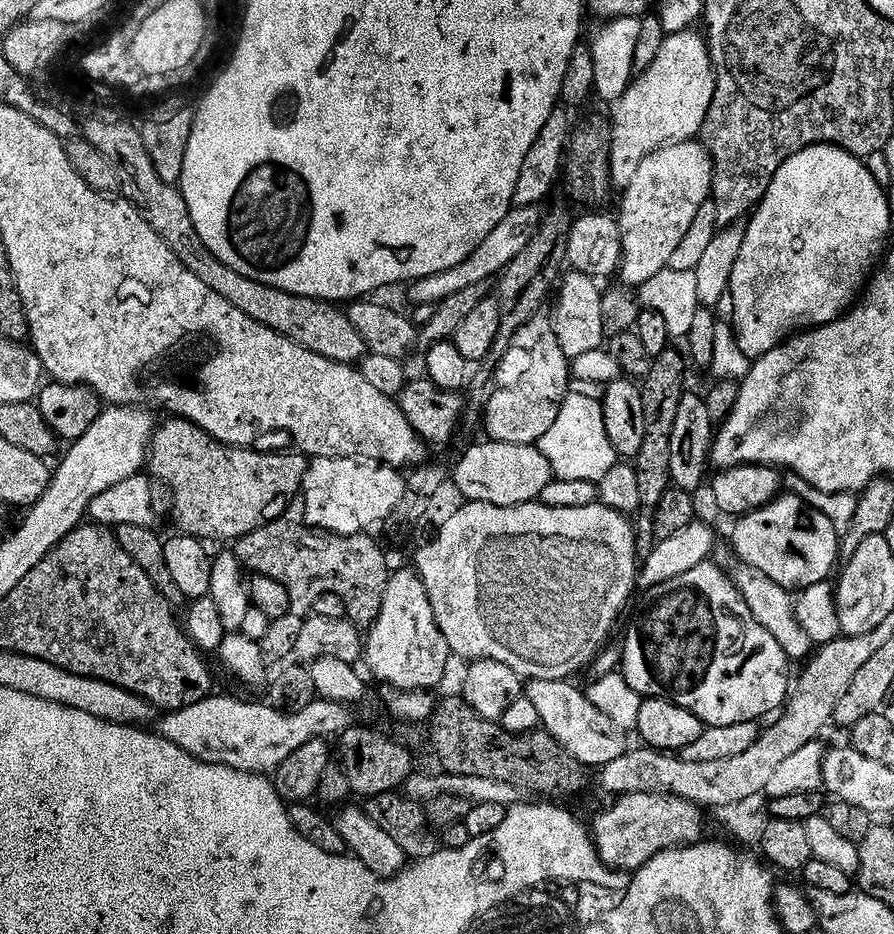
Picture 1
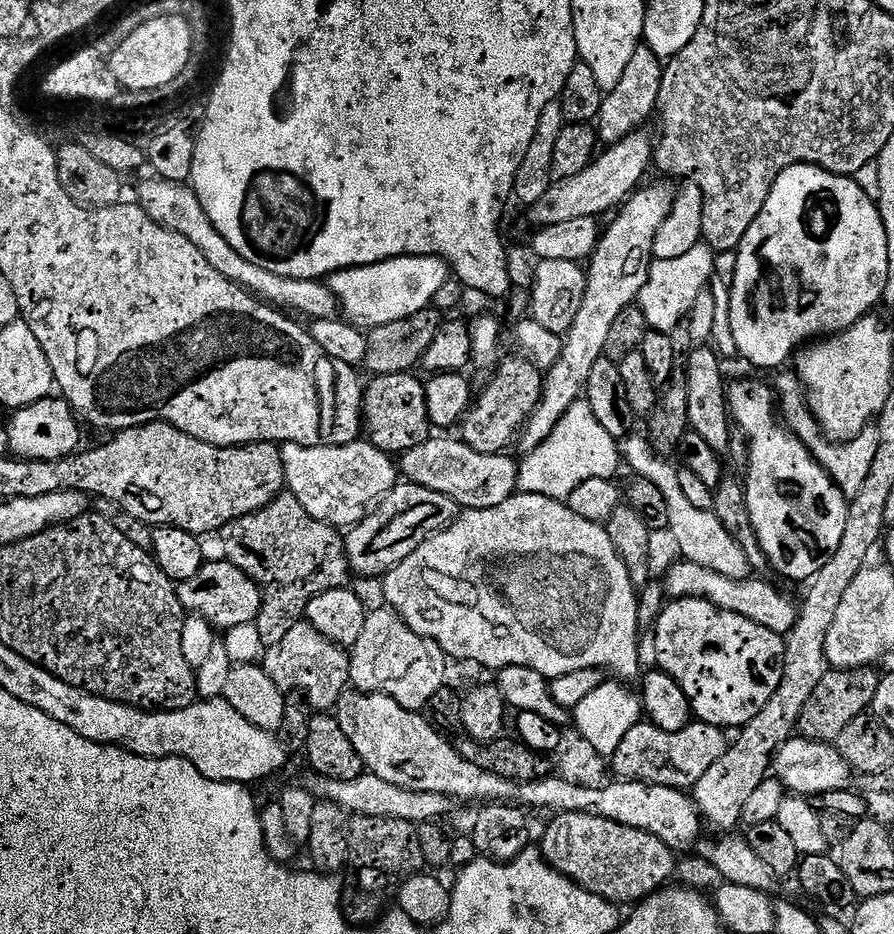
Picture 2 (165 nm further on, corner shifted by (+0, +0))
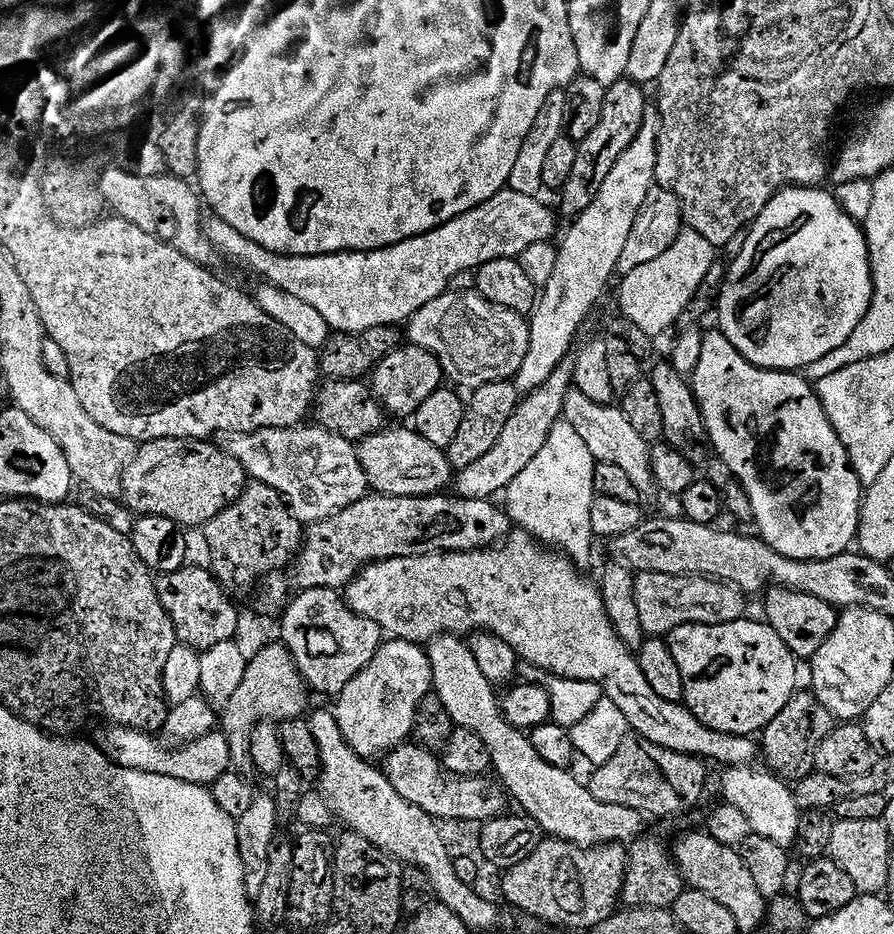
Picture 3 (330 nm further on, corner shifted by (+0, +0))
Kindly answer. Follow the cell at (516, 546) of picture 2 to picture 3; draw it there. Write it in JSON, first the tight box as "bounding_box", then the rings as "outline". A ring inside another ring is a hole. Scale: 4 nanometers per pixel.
{"bounding_box":[346,530,758,768],"outline":[[[513,530],[508,533],[506,539],[499,546],[490,548],[482,548],[478,552],[441,552],[430,556],[407,556],[406,558],[390,558],[389,560],[379,560],[376,564],[369,564],[358,573],[355,580],[348,585],[346,589],[346,599],[348,605],[354,609],[360,616],[370,618],[380,627],[389,637],[397,640],[408,640],[411,644],[427,645],[429,642],[437,640],[439,636],[451,636],[453,634],[476,634],[483,630],[485,633],[497,636],[506,642],[506,646],[510,646],[516,651],[517,657],[521,661],[524,660],[528,664],[533,664],[536,668],[541,668],[547,675],[552,678],[562,680],[581,680],[582,682],[594,682],[600,685],[603,695],[610,702],[614,702],[614,706],[618,706],[618,710],[622,710],[622,714],[626,714],[626,722],[629,729],[635,735],[646,738],[650,742],[654,742],[658,746],[662,746],[666,750],[674,750],[678,754],[686,754],[687,756],[697,757],[705,762],[720,764],[724,768],[747,768],[755,765],[758,760],[758,744],[751,736],[735,736],[734,734],[726,734],[718,730],[710,730],[703,722],[700,721],[693,712],[684,704],[675,704],[674,702],[666,702],[666,698],[661,698],[659,694],[654,694],[654,690],[650,687],[650,682],[646,682],[646,674],[642,674],[640,669],[640,661],[634,655],[633,649],[627,648],[622,642],[622,638],[618,638],[618,634],[614,634],[614,626],[610,626],[610,618],[606,614],[606,606],[604,599],[600,593],[599,587],[595,583],[592,584],[588,580],[583,580],[581,569],[572,563],[569,557],[561,554],[556,550],[549,550],[539,540],[535,540],[529,532],[523,530]]]}

